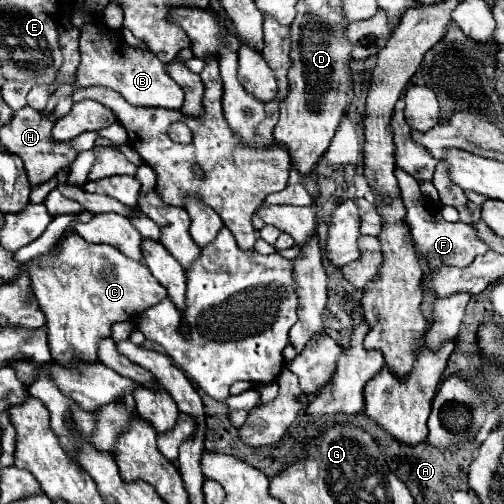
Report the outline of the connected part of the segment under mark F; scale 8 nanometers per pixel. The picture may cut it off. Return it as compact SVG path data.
M395 170L395 176L399 180L399 188L401 188L401 198L403 198L403 204L407 208L407 222L411 226L411 236L415 240L415 246L417 246L417 252L421 254L421 258L427 260L429 268L443 268L443 266L453 266L453 268L463 268L467 264L463 262L473 262L475 256L483 254L489 250L487 244L483 244L477 236L475 236L475 230L465 224L465 222L447 222L443 220L437 204L429 198L425 198L419 190L419 182L403 172L403 170Z

